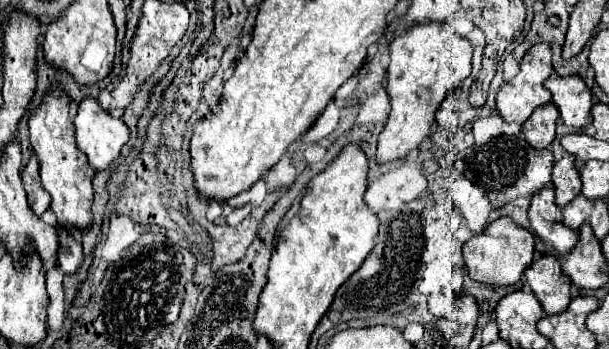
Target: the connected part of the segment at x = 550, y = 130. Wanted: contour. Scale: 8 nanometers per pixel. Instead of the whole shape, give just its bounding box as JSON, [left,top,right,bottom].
[522,102,558,150]

